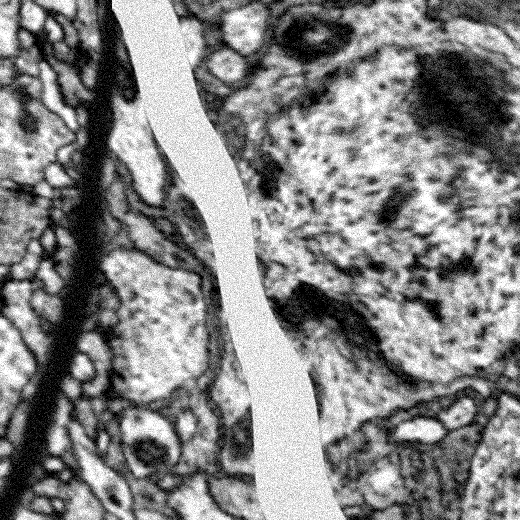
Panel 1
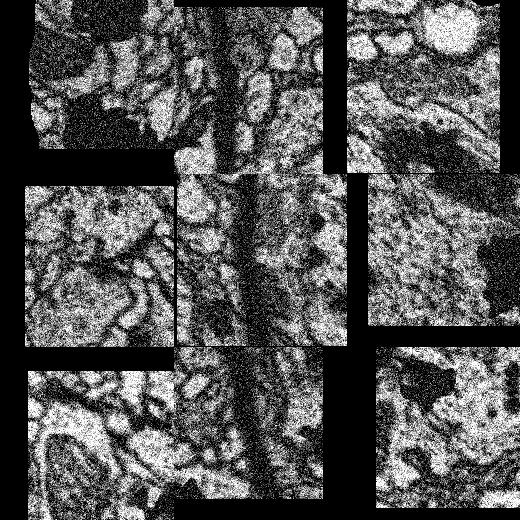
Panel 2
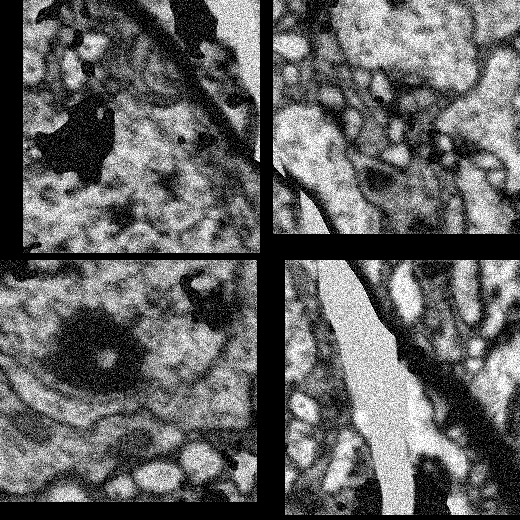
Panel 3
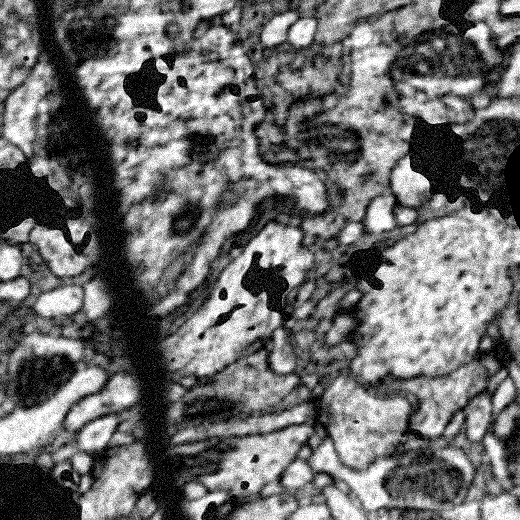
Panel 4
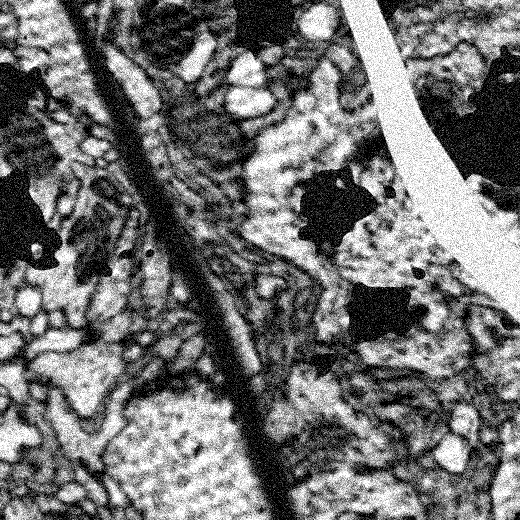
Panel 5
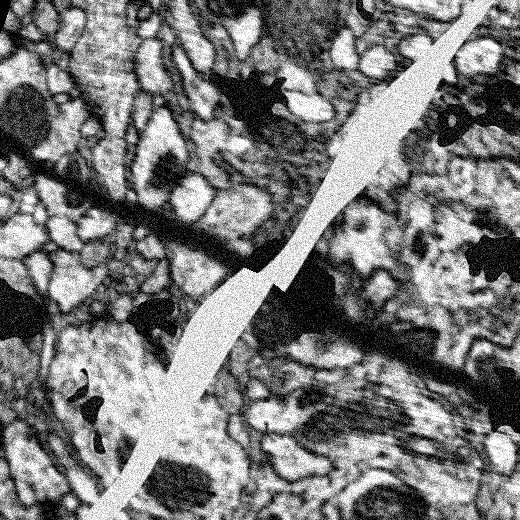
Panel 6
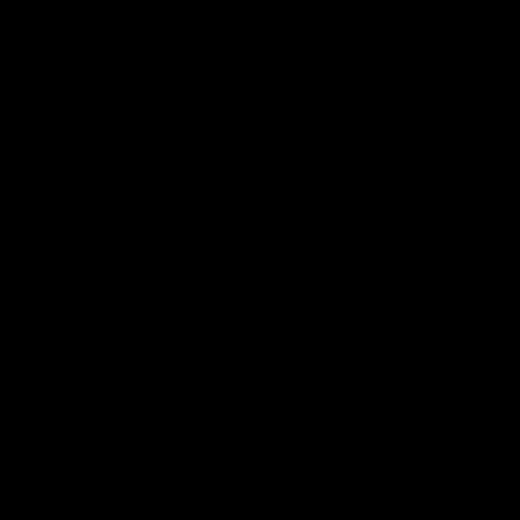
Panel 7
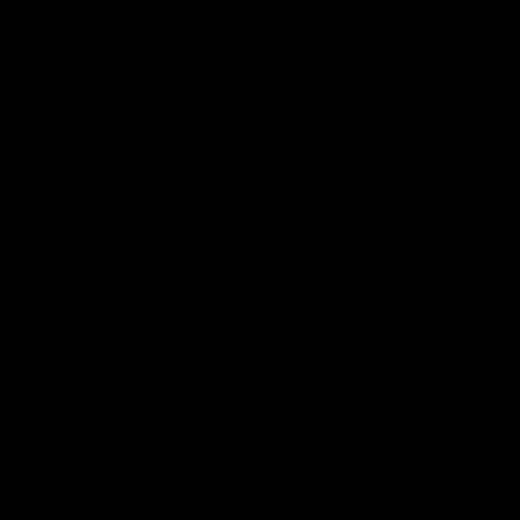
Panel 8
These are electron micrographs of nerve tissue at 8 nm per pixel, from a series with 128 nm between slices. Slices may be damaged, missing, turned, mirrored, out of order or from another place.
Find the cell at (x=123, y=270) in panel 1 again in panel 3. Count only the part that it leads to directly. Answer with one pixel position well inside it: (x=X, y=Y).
(x=305, y=160)

